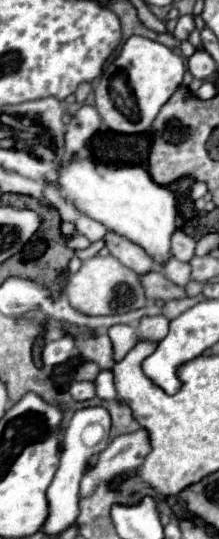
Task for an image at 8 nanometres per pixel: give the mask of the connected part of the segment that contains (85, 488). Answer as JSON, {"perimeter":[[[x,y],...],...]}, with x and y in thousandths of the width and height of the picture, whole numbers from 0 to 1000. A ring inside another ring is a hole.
{"perimeter":[[[658,794],[603,805],[539,809],[475,839],[447,842],[429,868],[384,879],[365,894],[365,917],[411,920],[447,898],[511,891],[539,879],[639,868],[685,835],[685,805]]]}

